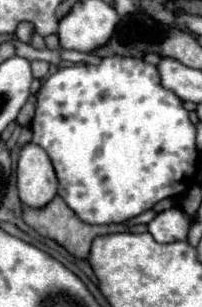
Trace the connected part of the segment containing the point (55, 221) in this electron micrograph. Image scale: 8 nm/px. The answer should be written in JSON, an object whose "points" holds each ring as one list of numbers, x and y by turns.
{"points":[[59,195,41,209,25,207,23,221,37,233,63,245,77,259,85,259,89,255,91,241,97,235,107,233,107,225,83,223]]}

